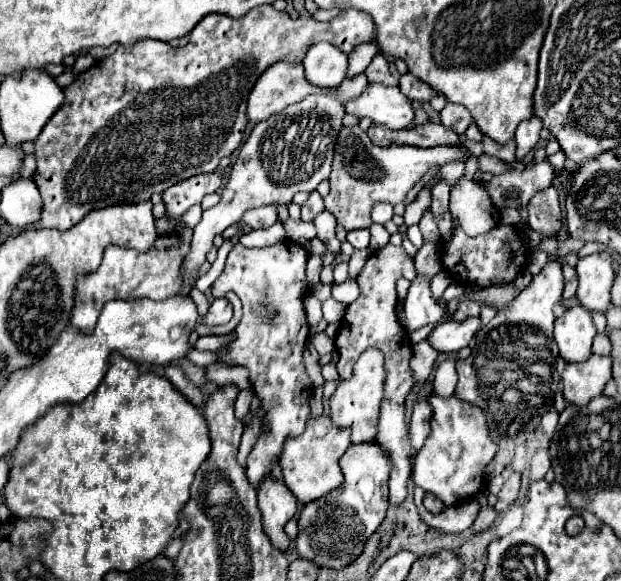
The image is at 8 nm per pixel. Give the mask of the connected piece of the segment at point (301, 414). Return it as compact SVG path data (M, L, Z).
M284 240L268 248L246 248L242 244L236 244L228 254L224 272L210 288L214 298L223 298L225 292L234 292L244 304L244 316L240 324L234 328L236 338L228 342L224 348L220 348L220 362L226 366L234 364L234 366L248 368L250 384L254 388L254 394L260 398L262 434L258 436L252 452L248 454L248 466L246 466L248 480L254 486L258 486L260 480L264 480L264 476L272 472L276 458L282 454L284 440L302 434L306 420L310 416L308 400L310 400L312 382L304 368L304 348L310 338L310 326L306 322L306 310L304 310L304 298L310 292L310 282L306 278L306 264L308 264L308 252L294 240Z

